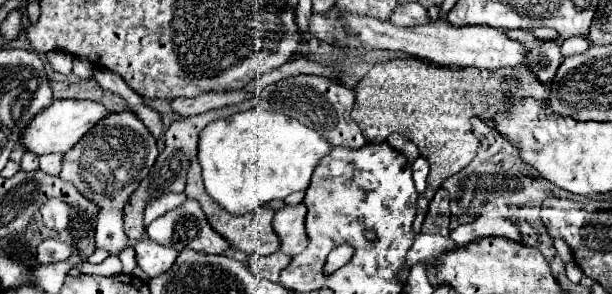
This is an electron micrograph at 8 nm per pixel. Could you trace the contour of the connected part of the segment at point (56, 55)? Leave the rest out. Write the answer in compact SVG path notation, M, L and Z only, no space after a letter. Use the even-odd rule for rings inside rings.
M52 50L52 52L46 54L46 60L52 66L52 70L56 70L60 74L70 74L72 72L72 56L66 54L66 52Z

